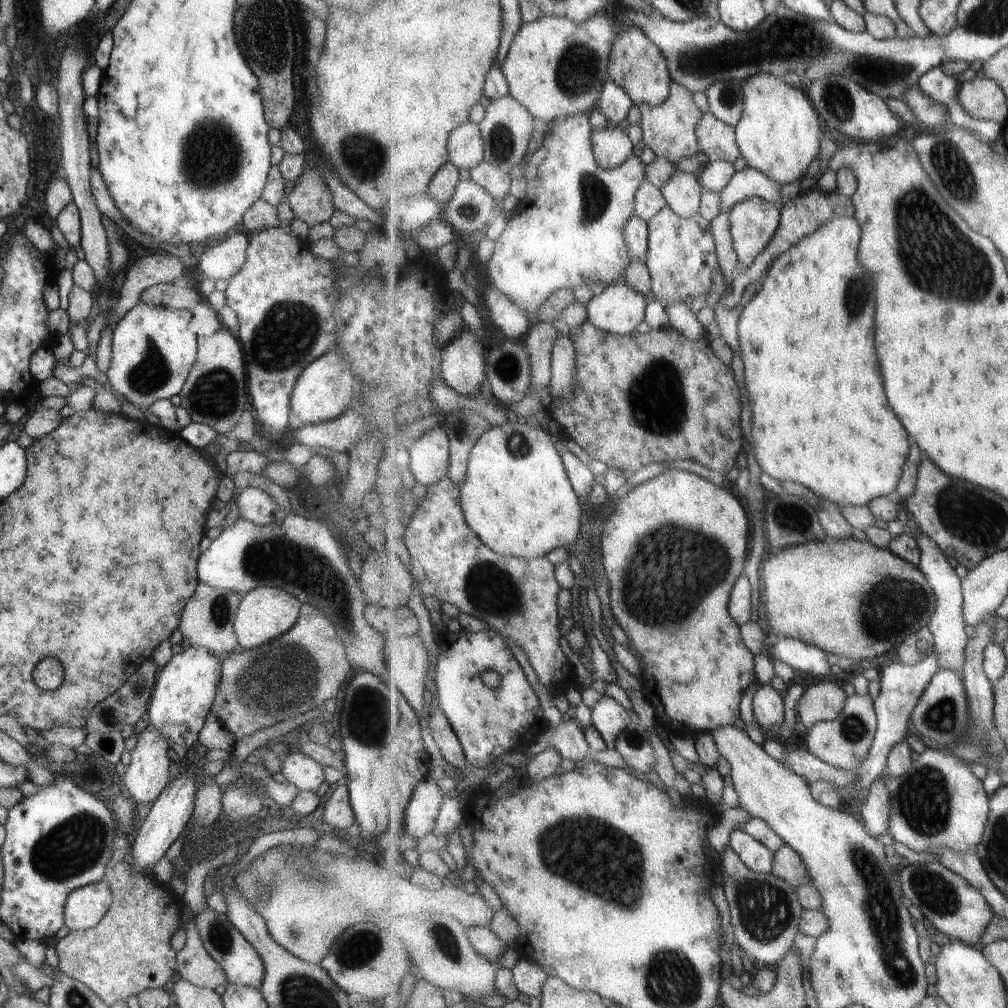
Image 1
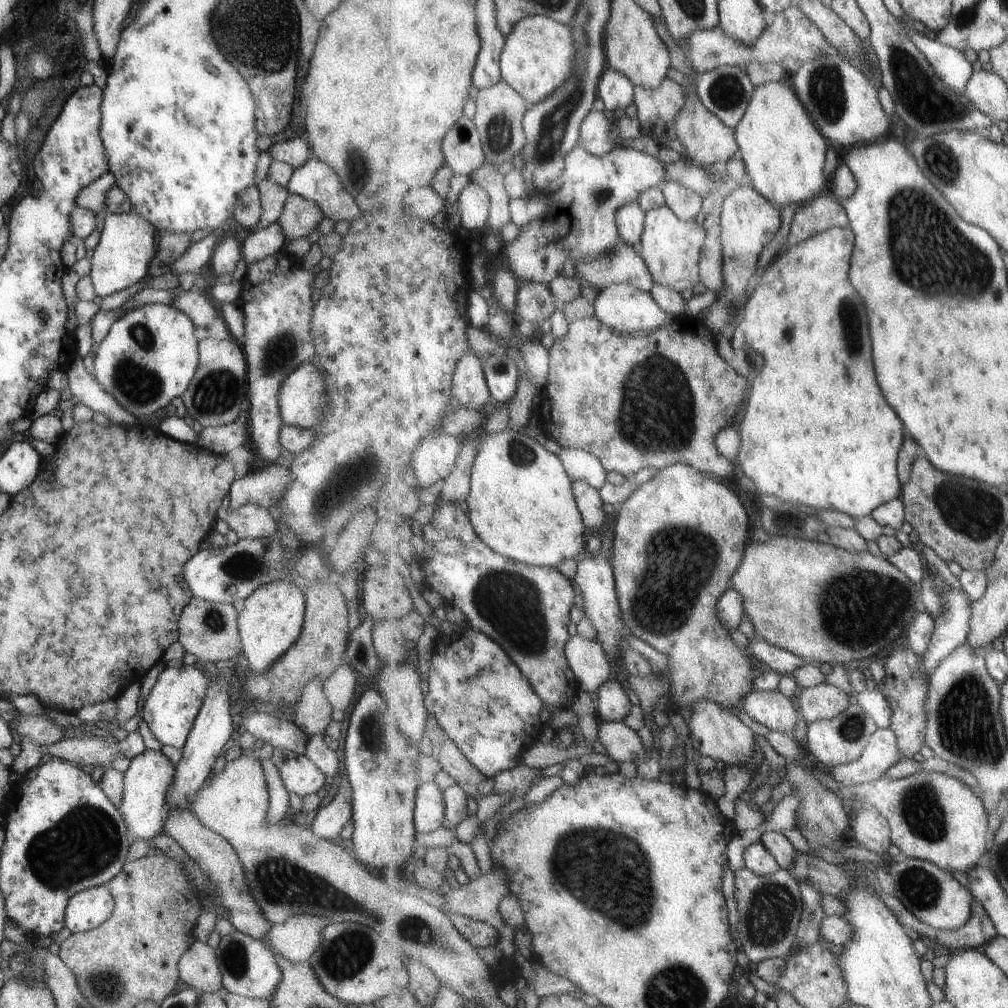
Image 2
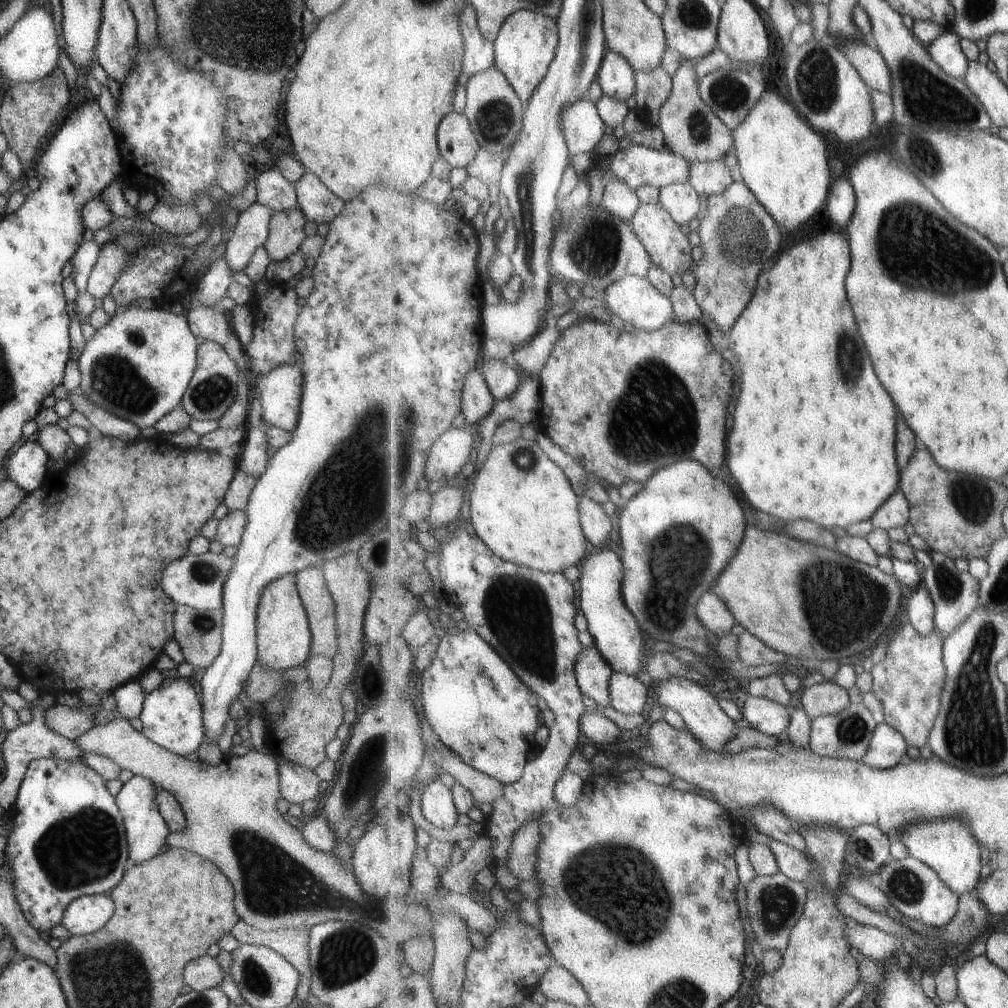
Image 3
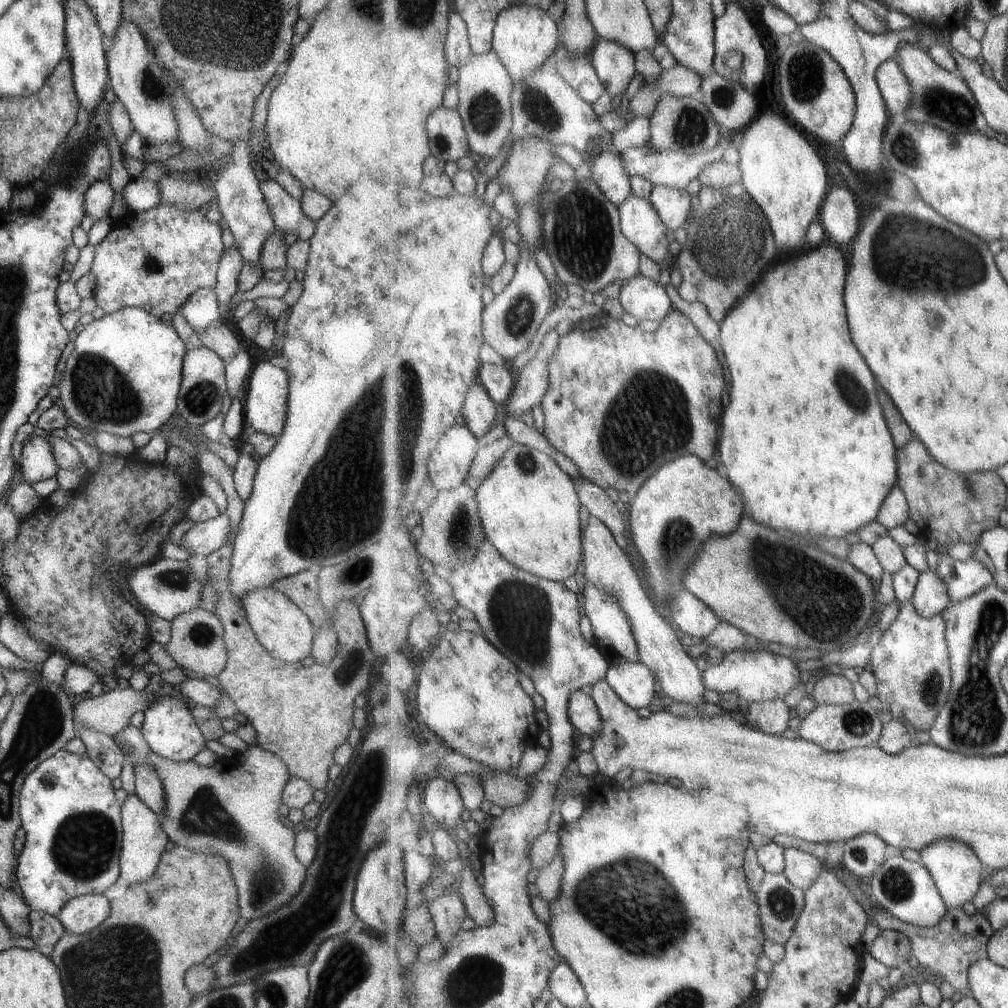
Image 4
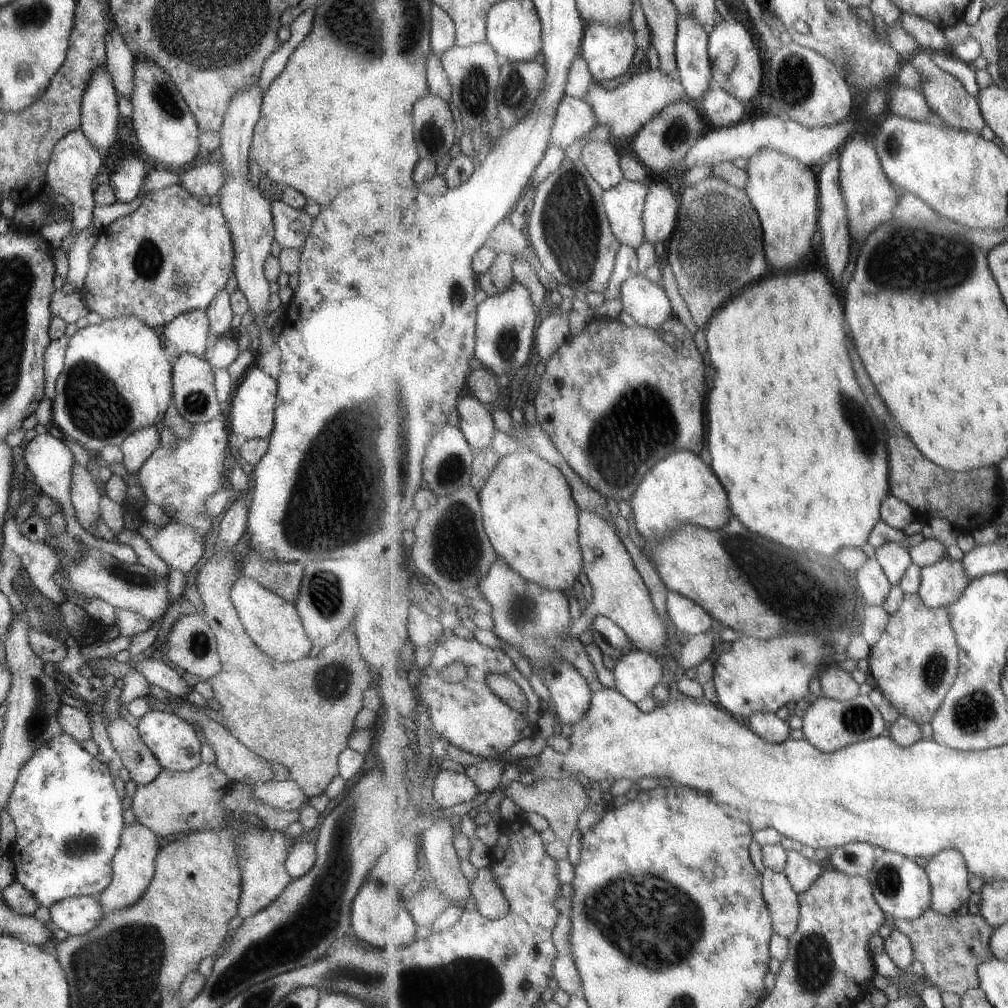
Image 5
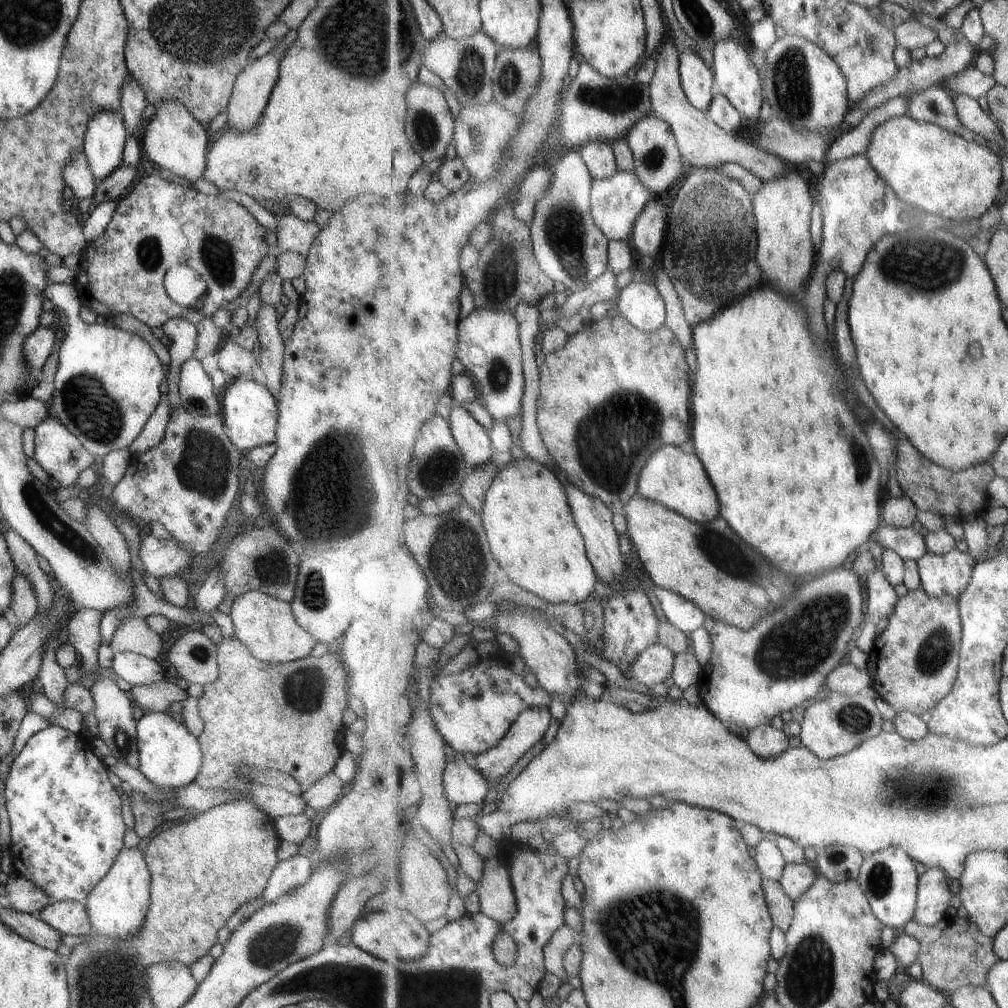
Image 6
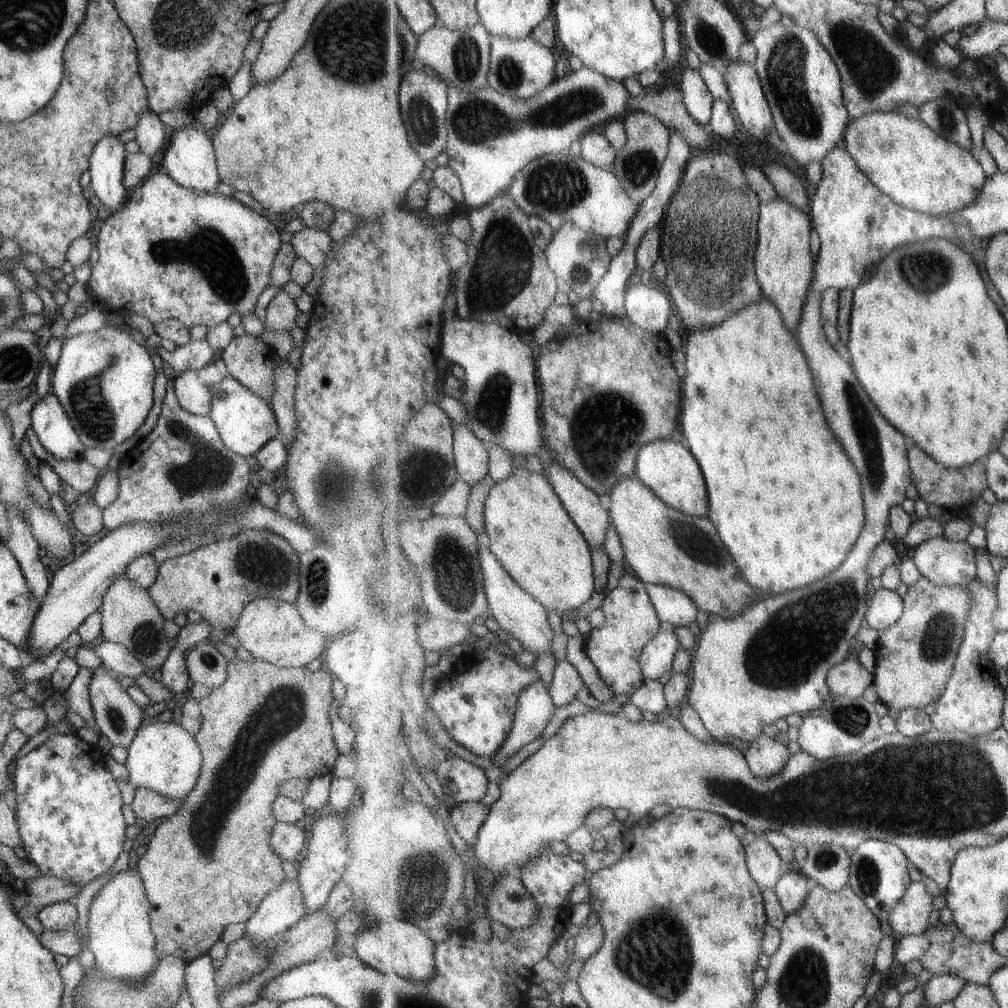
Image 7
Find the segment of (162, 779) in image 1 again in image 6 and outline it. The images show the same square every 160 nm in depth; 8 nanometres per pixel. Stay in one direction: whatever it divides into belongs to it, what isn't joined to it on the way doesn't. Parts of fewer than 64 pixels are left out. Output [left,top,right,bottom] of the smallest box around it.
[83,847,150,939]

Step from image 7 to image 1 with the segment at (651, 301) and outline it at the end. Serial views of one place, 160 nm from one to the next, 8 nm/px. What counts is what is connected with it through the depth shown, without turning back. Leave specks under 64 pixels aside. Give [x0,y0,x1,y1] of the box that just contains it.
[588,282,650,335]

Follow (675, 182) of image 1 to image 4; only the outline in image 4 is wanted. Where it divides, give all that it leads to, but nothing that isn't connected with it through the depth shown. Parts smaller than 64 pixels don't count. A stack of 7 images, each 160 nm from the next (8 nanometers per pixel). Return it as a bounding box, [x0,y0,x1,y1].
[649,185,695,232]

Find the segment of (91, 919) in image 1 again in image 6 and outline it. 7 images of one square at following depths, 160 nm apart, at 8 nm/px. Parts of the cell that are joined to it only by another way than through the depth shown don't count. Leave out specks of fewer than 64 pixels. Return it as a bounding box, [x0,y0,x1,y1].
[36,901,91,936]

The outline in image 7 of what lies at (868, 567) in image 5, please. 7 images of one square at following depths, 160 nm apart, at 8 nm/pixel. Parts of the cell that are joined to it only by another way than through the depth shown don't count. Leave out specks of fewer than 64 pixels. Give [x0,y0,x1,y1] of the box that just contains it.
[867,586,904,633]

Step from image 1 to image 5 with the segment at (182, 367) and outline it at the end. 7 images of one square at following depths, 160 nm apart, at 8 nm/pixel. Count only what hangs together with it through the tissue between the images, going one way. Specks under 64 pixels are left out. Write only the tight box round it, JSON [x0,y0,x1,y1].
[51,315,172,457]

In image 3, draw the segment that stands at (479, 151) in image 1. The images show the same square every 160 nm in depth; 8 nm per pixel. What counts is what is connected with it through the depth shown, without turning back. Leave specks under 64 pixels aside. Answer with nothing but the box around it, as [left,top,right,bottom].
[437,112,481,169]

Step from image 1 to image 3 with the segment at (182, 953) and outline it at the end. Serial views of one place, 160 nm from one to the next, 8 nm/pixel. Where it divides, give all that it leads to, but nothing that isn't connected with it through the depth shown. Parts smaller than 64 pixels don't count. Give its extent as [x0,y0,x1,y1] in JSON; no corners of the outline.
[182,954,223,991]

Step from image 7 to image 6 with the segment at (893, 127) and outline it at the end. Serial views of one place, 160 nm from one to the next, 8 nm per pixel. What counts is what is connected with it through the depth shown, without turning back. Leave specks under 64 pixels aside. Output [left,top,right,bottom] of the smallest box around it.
[866,114,1001,222]

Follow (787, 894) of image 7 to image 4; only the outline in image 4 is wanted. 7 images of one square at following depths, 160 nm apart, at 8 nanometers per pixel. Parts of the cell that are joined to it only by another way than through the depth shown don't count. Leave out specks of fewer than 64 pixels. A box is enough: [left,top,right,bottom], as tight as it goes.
[784,848,825,890]

